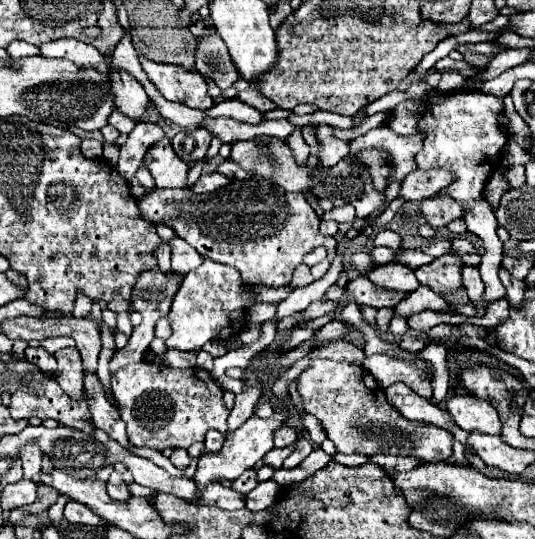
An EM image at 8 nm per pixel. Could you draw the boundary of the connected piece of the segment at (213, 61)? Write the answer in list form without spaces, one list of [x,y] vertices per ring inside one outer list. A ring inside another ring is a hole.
[[[197,18],[209,30],[205,36],[197,40],[195,52],[195,70],[205,78],[211,78],[221,90],[231,88],[233,82],[239,80],[239,72],[229,56],[229,50],[221,36],[217,34],[211,18]]]

